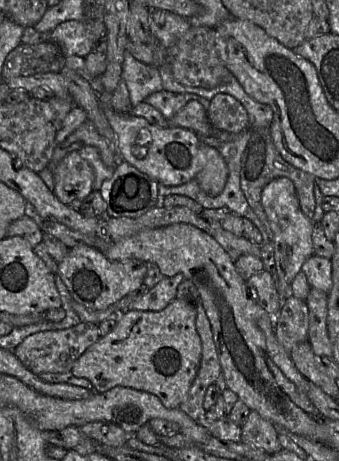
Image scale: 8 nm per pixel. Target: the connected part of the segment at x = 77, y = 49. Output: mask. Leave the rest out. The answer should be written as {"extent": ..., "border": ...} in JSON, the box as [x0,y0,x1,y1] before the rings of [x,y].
{"extent":[50,20,97,57],"border":[[[69,20],[57,25],[50,32],[50,40],[61,48],[65,56],[86,57],[97,46],[89,37],[83,21],[79,20]]]}

